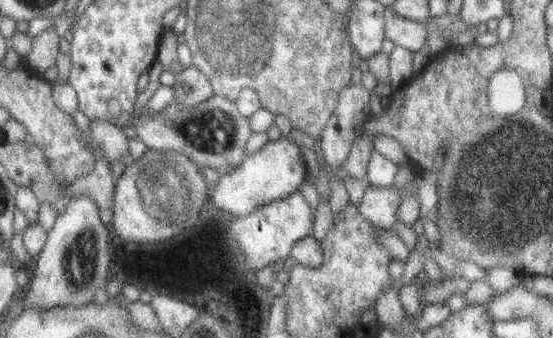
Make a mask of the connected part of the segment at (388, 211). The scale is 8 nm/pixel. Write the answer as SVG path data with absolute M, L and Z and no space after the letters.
M367 186L357 204L360 220L367 220L380 230L393 230L397 224L395 212L401 201L401 192L394 187L374 188Z

